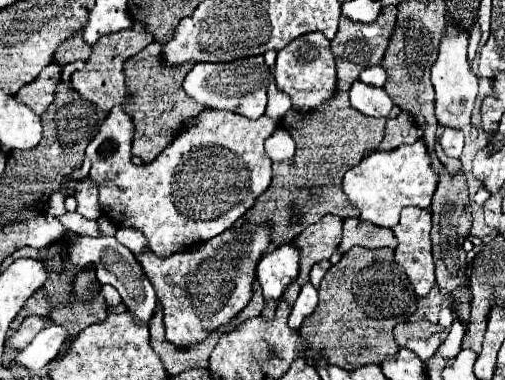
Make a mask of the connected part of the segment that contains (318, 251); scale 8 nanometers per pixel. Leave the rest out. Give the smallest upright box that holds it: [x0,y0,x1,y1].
[284,215,342,303]

